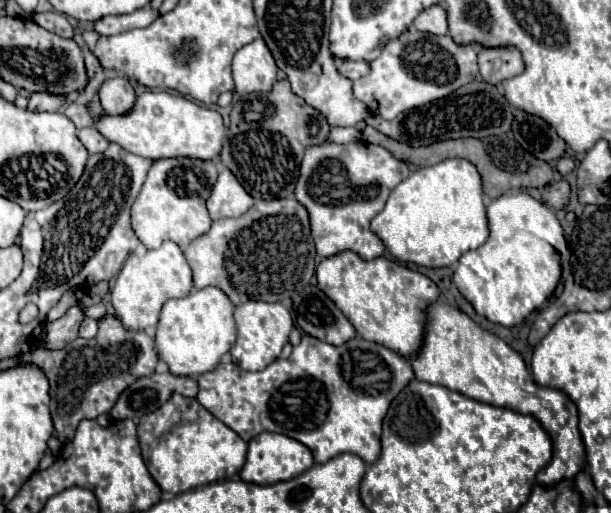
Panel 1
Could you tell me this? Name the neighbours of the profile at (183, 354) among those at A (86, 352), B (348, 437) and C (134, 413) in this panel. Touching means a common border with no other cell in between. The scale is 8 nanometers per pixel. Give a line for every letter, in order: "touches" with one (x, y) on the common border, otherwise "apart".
A: touches (155, 349)
B: touches (211, 369)
C: touches (179, 376)

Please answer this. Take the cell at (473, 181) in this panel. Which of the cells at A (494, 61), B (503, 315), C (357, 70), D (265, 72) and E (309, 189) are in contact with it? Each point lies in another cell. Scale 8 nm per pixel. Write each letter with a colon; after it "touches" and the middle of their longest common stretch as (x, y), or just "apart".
A: apart
B: touches (488, 229)
C: apart
D: apart
E: touches (380, 211)

